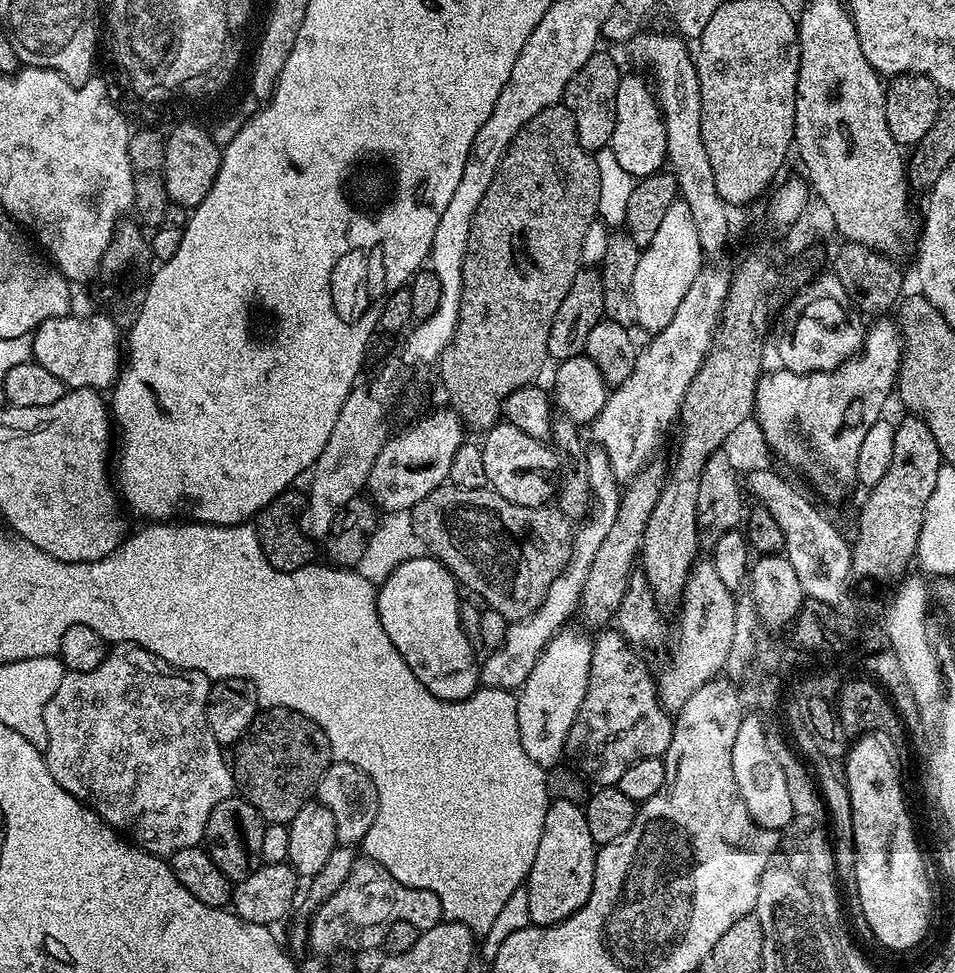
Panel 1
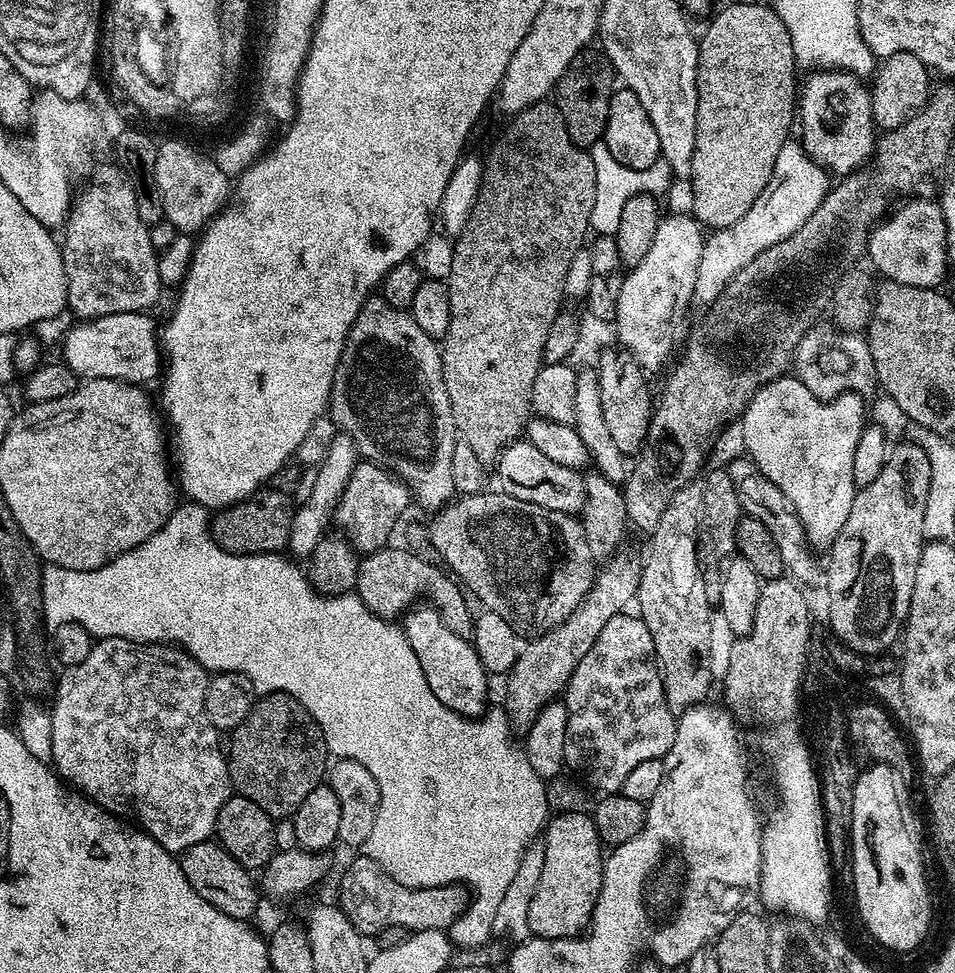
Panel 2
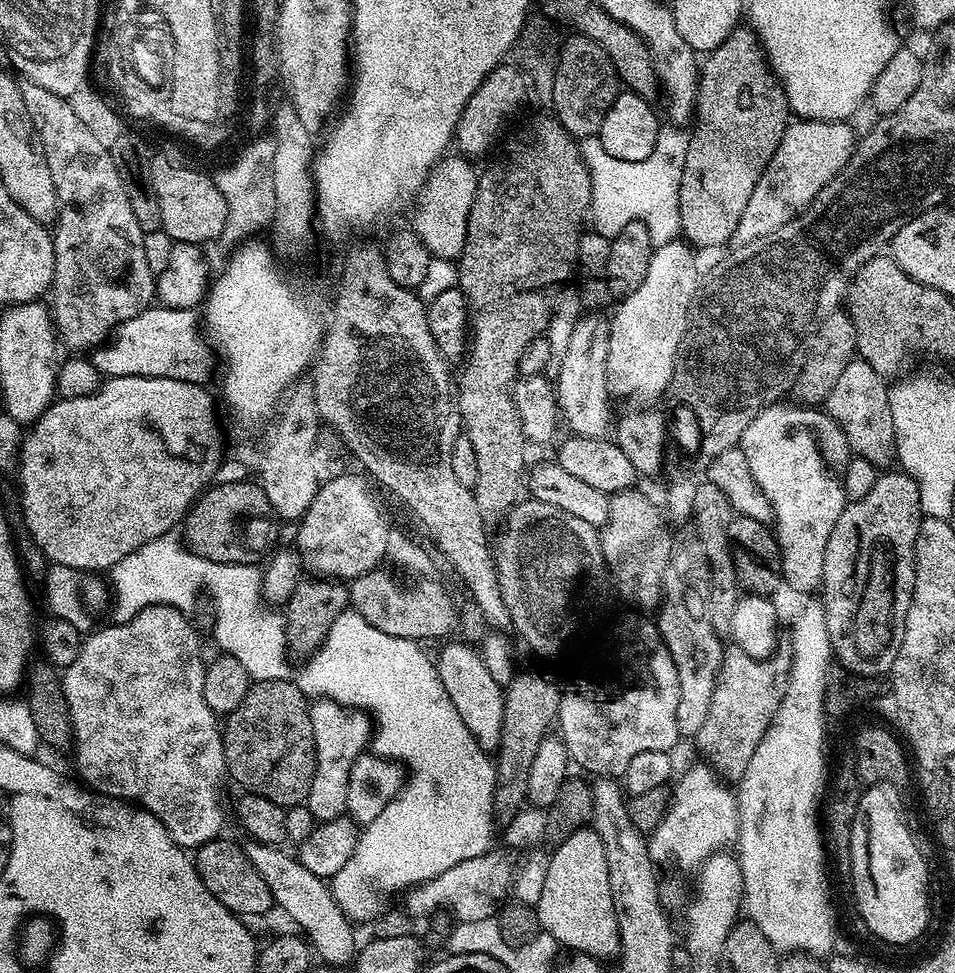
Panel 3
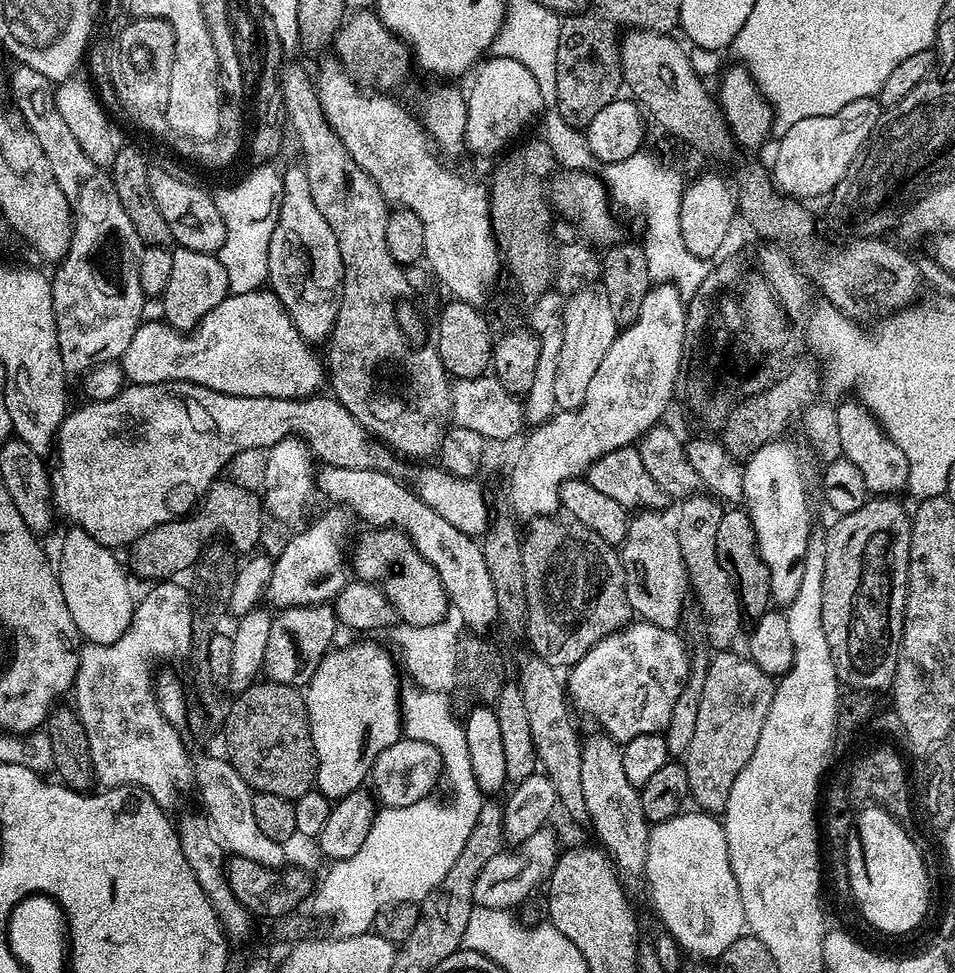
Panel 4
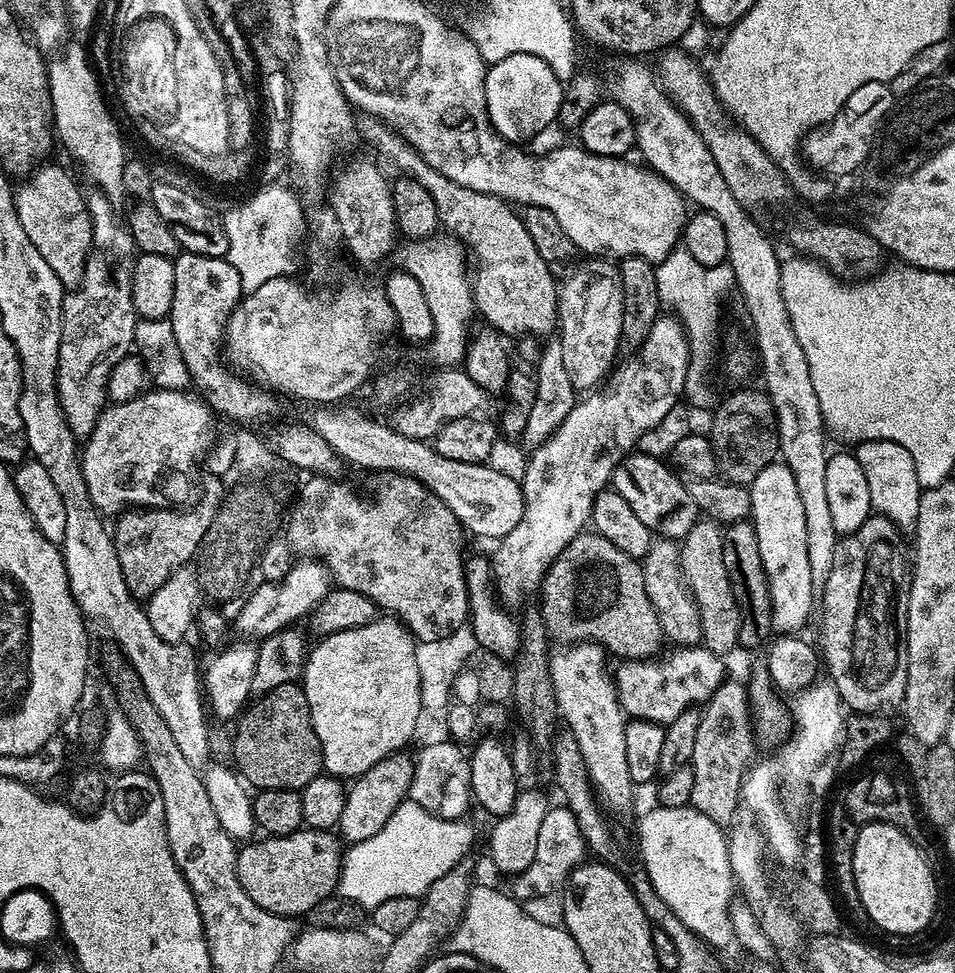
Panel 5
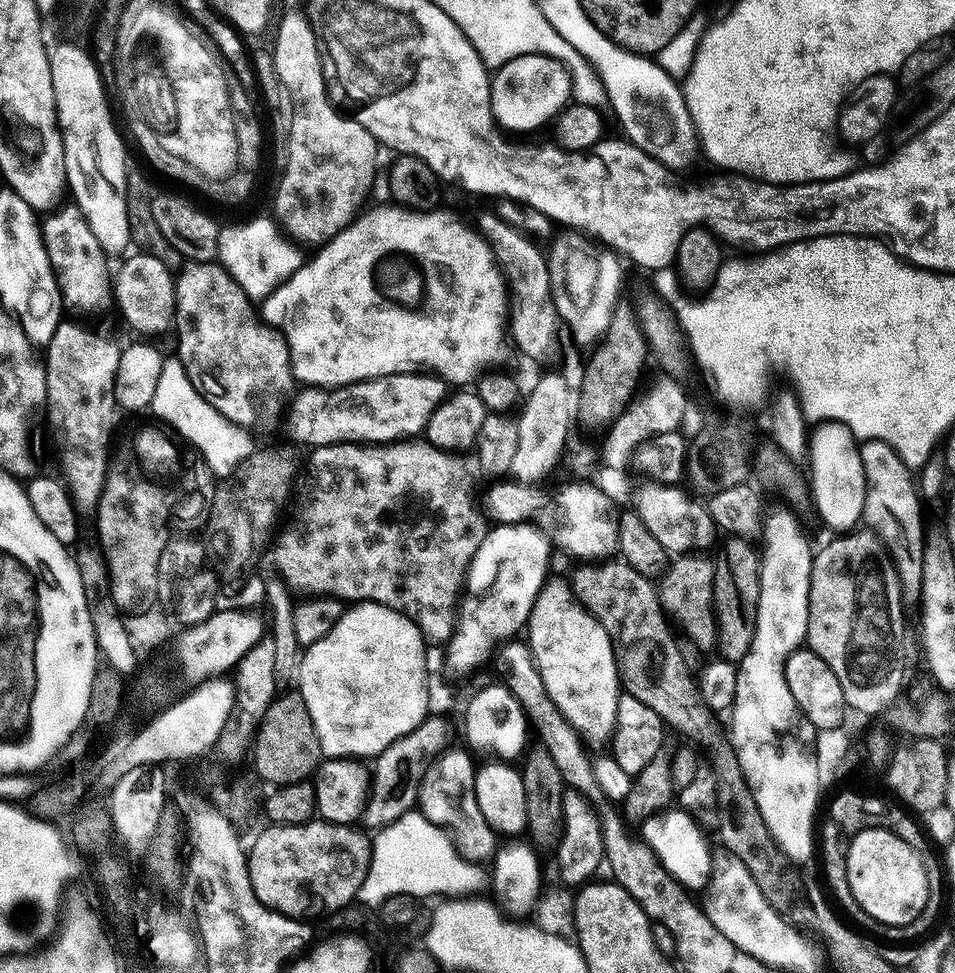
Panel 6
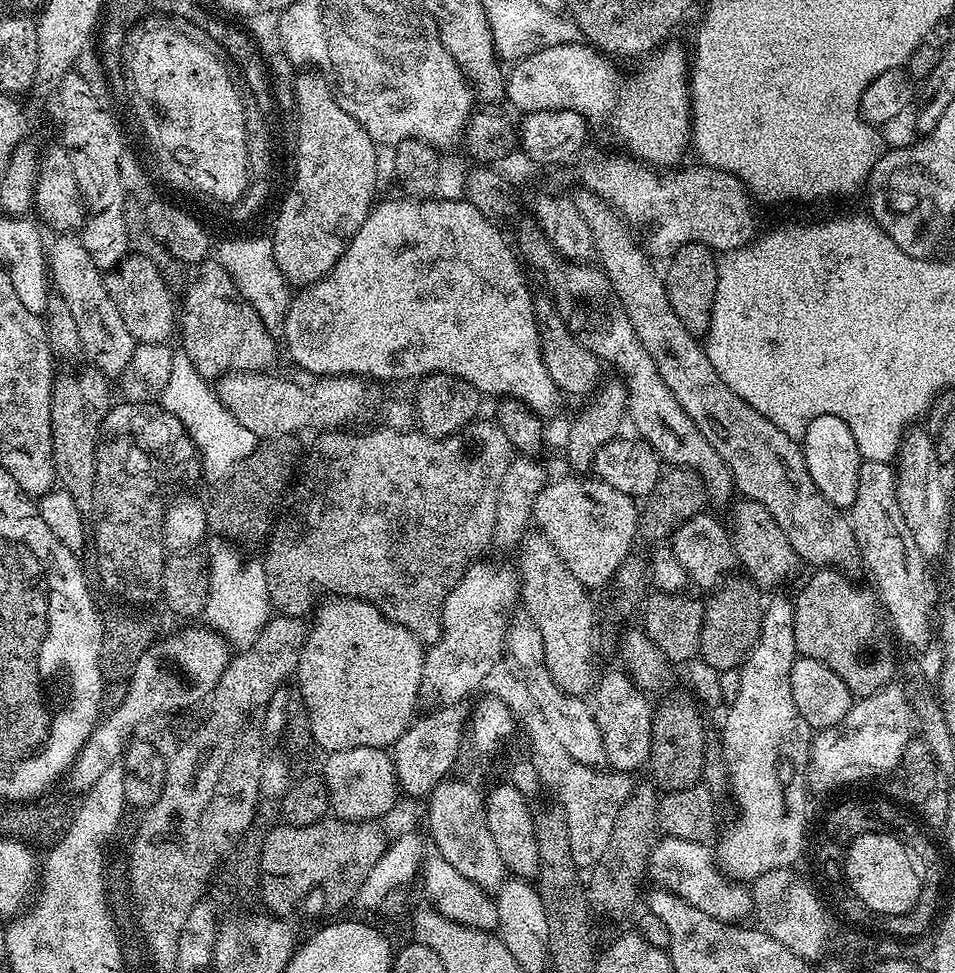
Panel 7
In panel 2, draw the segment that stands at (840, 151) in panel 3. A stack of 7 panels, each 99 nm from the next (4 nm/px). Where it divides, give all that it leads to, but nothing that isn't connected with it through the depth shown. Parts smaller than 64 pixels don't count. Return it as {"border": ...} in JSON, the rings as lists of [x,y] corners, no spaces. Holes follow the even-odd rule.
{"border":[[[789,142],[778,150],[778,159],[774,162],[774,174],[770,174],[770,182],[766,182],[766,190],[754,198],[754,206],[734,222],[734,226],[713,231],[702,246],[702,258],[698,258],[698,278],[694,278],[693,301],[698,305],[710,306],[722,294],[722,290],[746,266],[746,262],[754,262],[762,250],[770,250],[770,246],[778,246],[782,238],[790,238],[814,210],[823,202],[830,187],[830,176],[825,169],[804,153],[799,143]]]}

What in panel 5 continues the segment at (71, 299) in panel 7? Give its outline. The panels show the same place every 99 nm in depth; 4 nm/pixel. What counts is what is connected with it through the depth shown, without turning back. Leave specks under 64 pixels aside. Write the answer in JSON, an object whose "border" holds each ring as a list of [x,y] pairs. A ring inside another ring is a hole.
{"border":[[[41,163],[25,184],[15,185],[13,206],[34,249],[46,258],[46,266],[54,270],[64,288],[72,290],[83,280],[84,265],[89,263],[93,251],[92,216],[88,212],[85,193],[80,193],[67,170],[48,163]]]}

